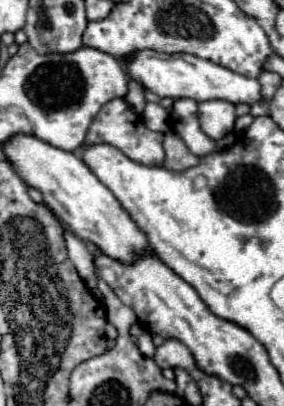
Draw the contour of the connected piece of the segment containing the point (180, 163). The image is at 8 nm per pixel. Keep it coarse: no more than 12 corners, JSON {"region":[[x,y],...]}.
{"region":[[178,134],[164,136],[164,166],[184,172],[198,164]]}

